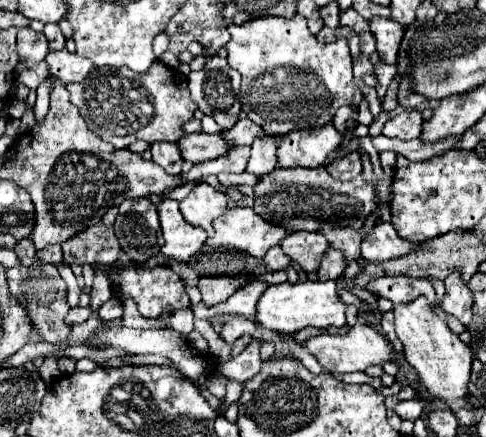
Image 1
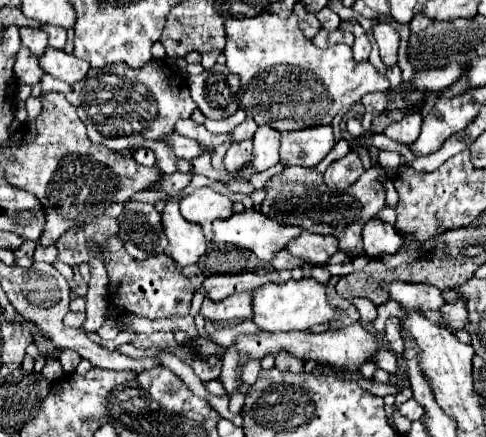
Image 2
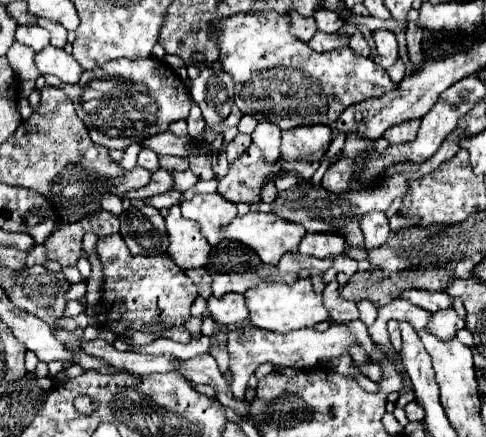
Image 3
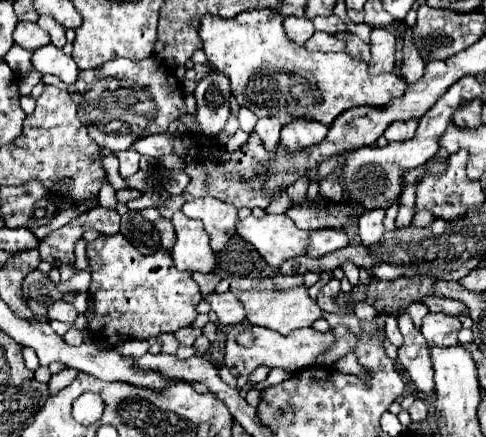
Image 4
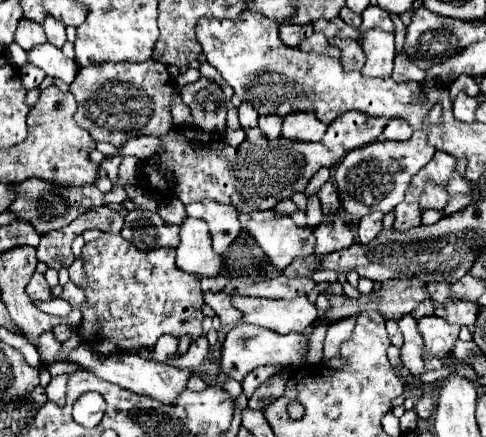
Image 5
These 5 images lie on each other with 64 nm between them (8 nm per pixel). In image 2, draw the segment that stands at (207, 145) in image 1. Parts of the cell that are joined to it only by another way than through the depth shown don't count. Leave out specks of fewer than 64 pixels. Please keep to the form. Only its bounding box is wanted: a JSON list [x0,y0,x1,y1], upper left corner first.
[164,134,214,160]

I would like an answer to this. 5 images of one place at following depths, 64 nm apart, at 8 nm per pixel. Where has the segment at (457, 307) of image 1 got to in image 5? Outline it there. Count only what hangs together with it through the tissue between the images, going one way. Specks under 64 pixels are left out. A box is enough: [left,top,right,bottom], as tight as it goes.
[418,316,460,370]

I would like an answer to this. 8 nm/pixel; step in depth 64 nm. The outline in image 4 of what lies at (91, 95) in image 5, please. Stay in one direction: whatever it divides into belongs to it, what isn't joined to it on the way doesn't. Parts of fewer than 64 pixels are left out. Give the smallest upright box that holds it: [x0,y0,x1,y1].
[68,56,186,152]

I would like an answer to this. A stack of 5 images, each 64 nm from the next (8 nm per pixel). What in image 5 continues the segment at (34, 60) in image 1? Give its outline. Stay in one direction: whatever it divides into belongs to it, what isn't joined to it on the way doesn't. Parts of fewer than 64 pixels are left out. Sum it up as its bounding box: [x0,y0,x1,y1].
[14,18,46,50]

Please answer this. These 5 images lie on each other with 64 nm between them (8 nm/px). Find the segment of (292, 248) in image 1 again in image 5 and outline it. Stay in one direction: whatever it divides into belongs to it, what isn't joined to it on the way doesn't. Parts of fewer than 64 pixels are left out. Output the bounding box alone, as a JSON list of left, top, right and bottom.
[314,216,354,256]

